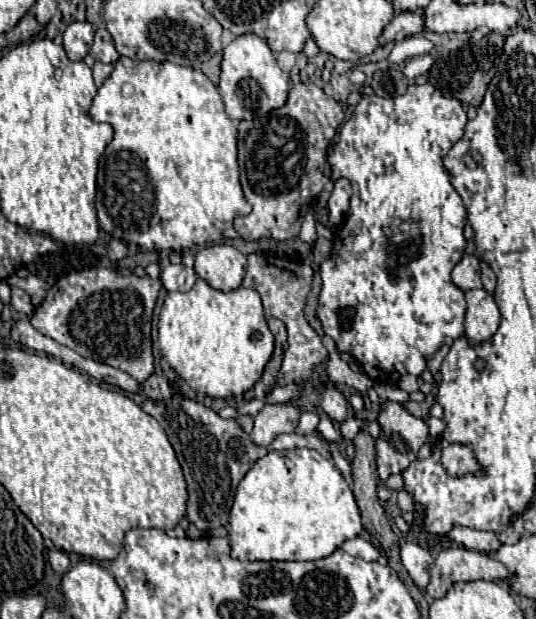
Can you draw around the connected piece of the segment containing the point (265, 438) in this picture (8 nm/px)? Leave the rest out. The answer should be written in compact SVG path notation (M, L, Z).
M267 403L255 417L255 427L251 439L263 447L275 439L279 433L291 433L299 421L299 407L291 403Z

